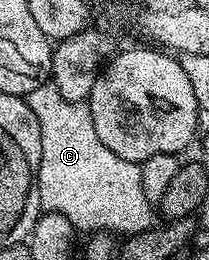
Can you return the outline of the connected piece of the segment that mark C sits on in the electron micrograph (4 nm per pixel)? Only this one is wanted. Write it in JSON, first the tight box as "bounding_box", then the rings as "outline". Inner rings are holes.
{"bounding_box":[25,84,156,236],"outline":[[[53,84],[36,88],[25,95],[25,99],[32,112],[36,112],[40,124],[42,155],[38,195],[42,210],[62,213],[78,232],[113,232],[118,236],[129,236],[151,229],[155,225],[156,210],[148,196],[144,196],[140,165],[116,156],[116,152],[96,136],[89,105],[64,100]]]}

